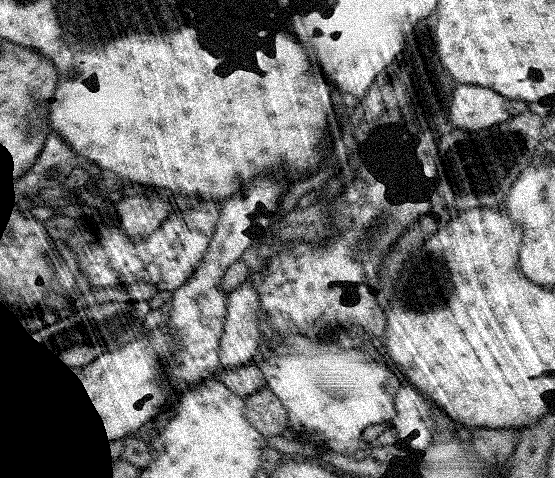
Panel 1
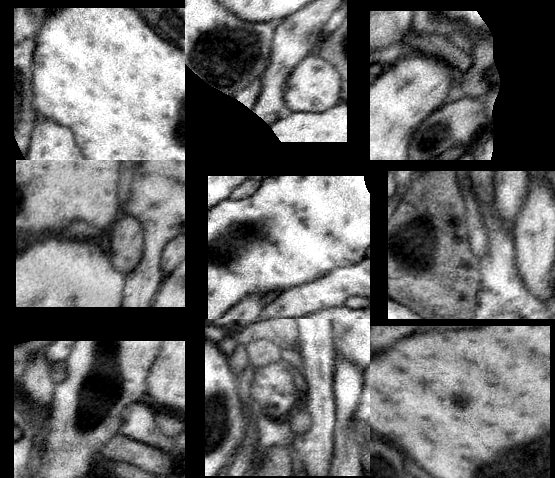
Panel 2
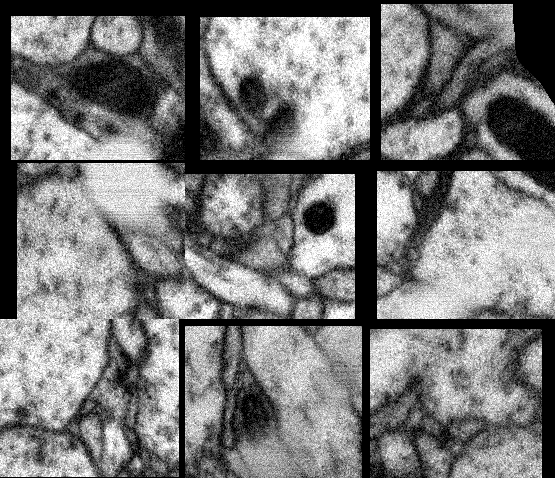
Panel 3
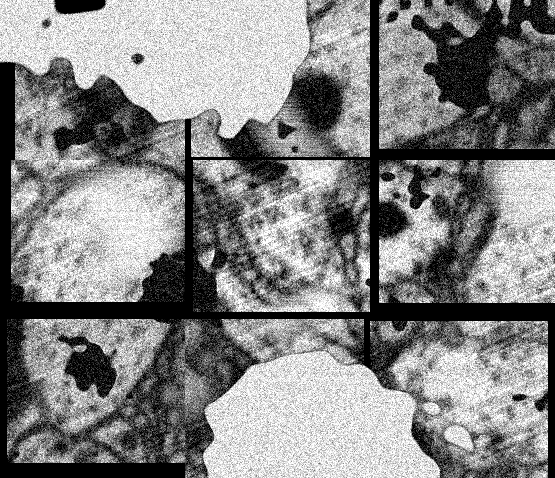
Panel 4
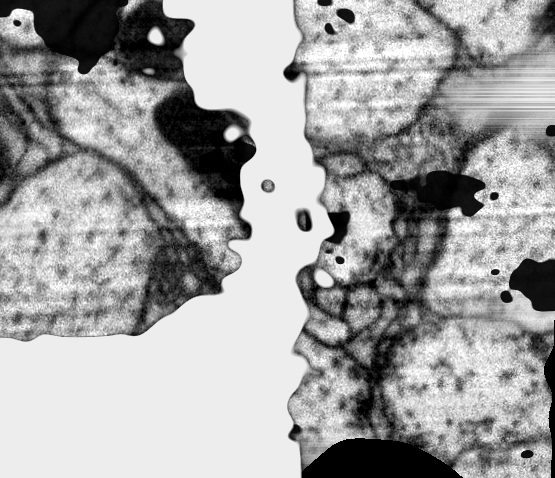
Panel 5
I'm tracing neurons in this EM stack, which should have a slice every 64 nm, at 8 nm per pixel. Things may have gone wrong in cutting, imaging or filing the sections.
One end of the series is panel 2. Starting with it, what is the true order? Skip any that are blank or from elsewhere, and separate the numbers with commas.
2, 3, 1, 4, 5

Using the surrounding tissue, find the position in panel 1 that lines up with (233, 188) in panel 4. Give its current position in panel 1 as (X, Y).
(330, 219)

